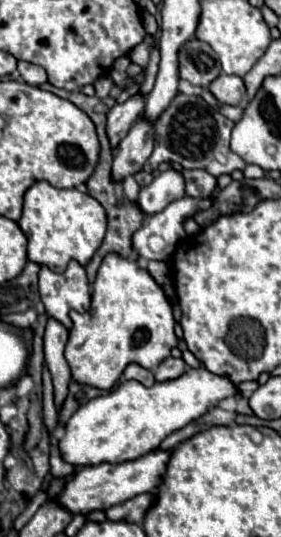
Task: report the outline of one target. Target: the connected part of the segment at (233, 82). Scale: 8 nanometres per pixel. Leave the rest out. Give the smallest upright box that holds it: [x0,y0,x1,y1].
[208,75,246,105]

